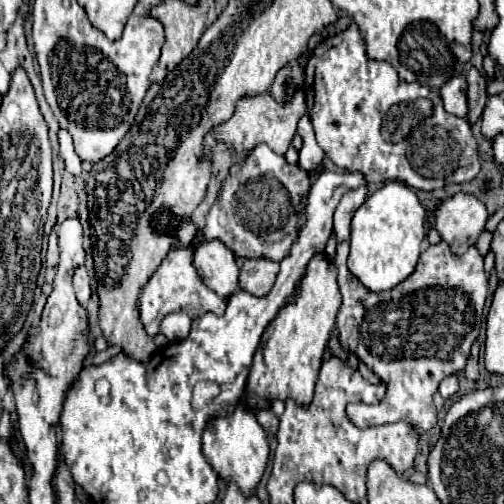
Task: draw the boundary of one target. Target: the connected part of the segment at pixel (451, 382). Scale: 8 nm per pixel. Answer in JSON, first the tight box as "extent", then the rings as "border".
{"extent":[440,375,458,399],"border":[[[450,375],[450,377],[446,377],[446,379],[440,383],[440,393],[442,393],[444,399],[454,397],[456,391],[458,391],[458,377],[456,377],[456,375]]]}

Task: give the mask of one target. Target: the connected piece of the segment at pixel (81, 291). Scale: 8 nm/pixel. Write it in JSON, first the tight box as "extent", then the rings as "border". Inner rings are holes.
{"extent":[74,267,92,305],"border":[[[78,267],[74,273],[74,291],[76,291],[76,299],[80,305],[86,305],[90,301],[92,295],[92,287],[90,287],[90,277],[86,267]]]}

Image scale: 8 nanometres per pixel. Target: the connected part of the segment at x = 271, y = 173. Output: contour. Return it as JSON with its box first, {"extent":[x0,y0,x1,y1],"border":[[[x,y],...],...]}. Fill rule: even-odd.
{"extent":[204,145,312,261],"border":[[[258,145],[248,159],[232,165],[228,179],[210,213],[206,215],[204,237],[220,239],[238,257],[268,257],[280,261],[288,255],[300,223],[312,179],[298,167],[288,165],[268,145]]]}

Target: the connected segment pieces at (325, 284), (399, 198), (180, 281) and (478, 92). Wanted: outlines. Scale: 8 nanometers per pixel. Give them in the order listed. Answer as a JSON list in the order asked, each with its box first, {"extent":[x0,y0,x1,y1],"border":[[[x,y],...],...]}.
[{"extent":[246,251,342,411],"border":[[[324,251],[310,259],[294,301],[286,303],[278,311],[260,339],[248,377],[246,403],[250,409],[256,411],[256,407],[268,407],[270,399],[294,399],[304,407],[312,401],[322,355],[332,331],[336,329],[336,315],[342,301],[336,277],[336,265]]]},{"extent":[348,181,426,291],"border":[[[390,181],[376,193],[372,193],[364,205],[354,213],[352,219],[352,235],[350,235],[350,255],[348,255],[348,269],[360,283],[370,291],[390,291],[404,279],[408,279],[418,263],[420,245],[426,237],[426,209],[420,205],[416,193],[400,181]]]},{"extent":[138,249,226,337],"border":[[[190,249],[170,251],[164,257],[164,261],[160,263],[160,267],[154,271],[150,281],[144,285],[140,299],[138,299],[140,321],[142,321],[142,325],[150,337],[158,335],[160,321],[172,311],[186,311],[190,317],[200,317],[208,311],[212,311],[214,315],[222,315],[224,309],[226,309],[226,299],[222,299],[220,295],[210,291],[202,283],[202,279],[198,277],[198,273],[192,265],[192,251]]]},{"extent":[466,69,488,125],"border":[[[470,69],[466,79],[468,79],[468,109],[470,109],[466,119],[468,119],[470,125],[474,125],[480,119],[482,109],[484,109],[484,105],[488,101],[486,79],[476,69]]]}]

